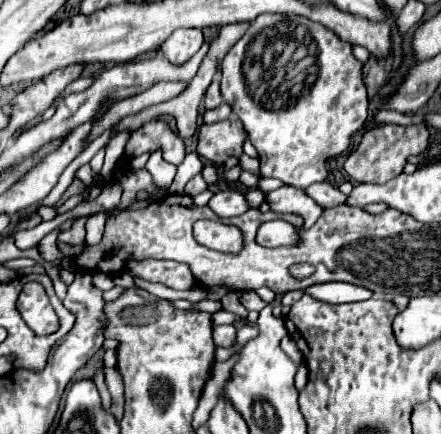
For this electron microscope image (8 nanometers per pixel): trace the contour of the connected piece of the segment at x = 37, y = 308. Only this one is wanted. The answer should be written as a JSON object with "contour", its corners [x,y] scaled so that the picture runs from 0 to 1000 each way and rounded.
{"contour":[[[63,647],[54,657],[36,703],[59,747],[59,737],[86,740],[66,751],[86,774],[122,767],[132,758],[132,730],[109,694],[100,661],[86,647]]]}

